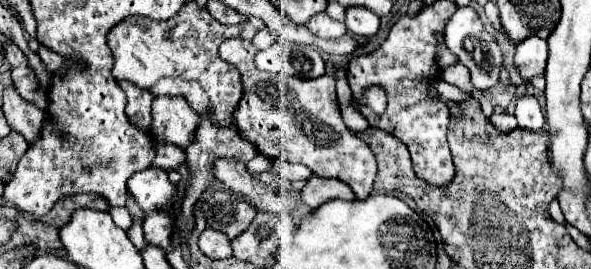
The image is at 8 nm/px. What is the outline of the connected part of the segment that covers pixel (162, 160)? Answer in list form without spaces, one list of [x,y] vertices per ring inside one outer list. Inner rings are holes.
[[[157,143],[157,157],[153,159],[153,165],[155,167],[161,167],[165,171],[171,171],[171,169],[179,169],[181,165],[185,165],[185,151],[175,147],[173,143]]]

